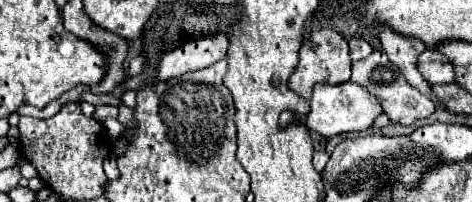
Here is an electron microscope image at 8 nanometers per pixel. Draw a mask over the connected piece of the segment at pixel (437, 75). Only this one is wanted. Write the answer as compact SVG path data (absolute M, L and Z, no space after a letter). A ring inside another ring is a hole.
M430 48L424 50L416 60L416 68L428 84L454 82L452 64L448 64L448 60L444 60L444 56L440 56L440 52L436 52L436 50L430 50Z

